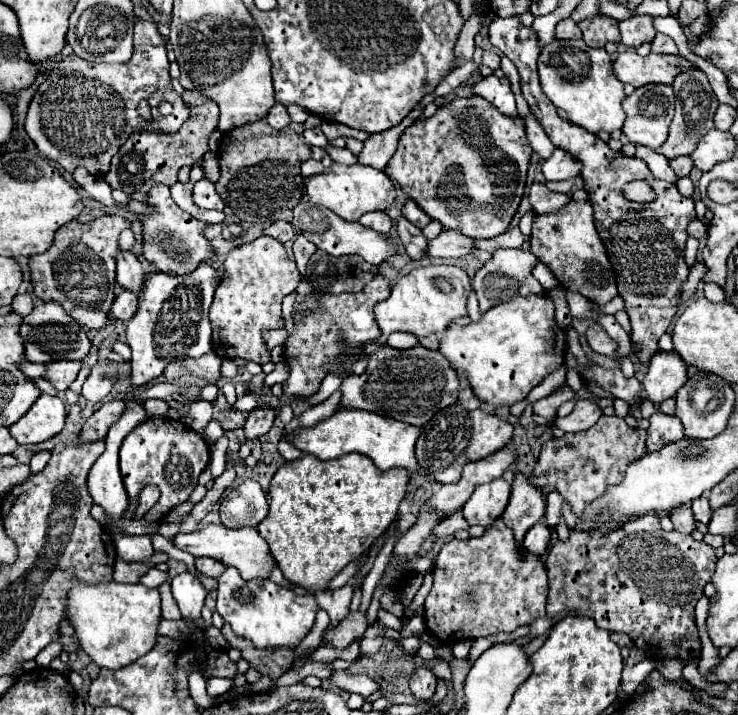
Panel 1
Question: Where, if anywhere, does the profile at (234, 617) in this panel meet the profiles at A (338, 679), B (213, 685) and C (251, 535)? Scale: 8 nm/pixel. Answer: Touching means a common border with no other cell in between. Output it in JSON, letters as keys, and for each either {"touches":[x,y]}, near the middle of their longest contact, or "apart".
{"A":"apart","B":"apart","C":{"touches":[244,578]}}

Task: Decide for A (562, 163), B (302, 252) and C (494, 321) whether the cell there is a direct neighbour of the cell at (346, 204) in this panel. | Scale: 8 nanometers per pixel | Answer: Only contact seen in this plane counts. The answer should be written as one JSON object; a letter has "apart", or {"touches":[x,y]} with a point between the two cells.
{"A":"apart","B":"apart","C":"apart"}

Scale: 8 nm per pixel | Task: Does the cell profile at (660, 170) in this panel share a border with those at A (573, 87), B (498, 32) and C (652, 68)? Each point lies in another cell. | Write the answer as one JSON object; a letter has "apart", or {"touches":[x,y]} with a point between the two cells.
{"A":"apart","B":{"touches":[651,171]},"C":"apart"}

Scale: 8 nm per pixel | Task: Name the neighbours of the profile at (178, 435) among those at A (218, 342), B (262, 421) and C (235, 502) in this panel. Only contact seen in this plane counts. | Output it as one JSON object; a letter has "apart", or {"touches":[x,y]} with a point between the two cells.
{"A":"apart","B":"apart","C":"apart"}

